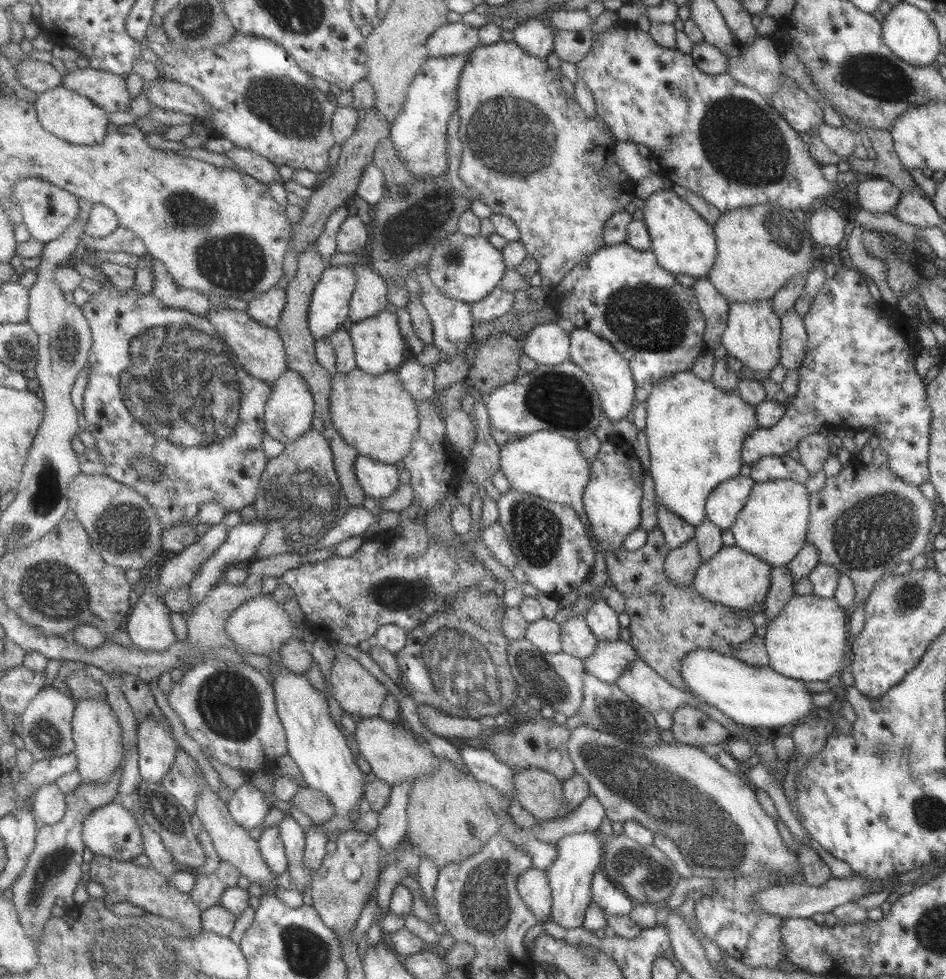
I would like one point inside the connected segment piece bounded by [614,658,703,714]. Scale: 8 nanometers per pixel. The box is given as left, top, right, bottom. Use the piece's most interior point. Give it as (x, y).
(641, 683)

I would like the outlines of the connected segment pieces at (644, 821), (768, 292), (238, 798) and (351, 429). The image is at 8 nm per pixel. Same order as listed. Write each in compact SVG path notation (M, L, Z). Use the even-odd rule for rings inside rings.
M583 725L572 731L568 748L577 772L587 778L590 794L605 807L606 817L620 823L635 820L653 834L667 835L679 847L692 876L716 881L753 876L777 882L781 878L791 881L791 876L800 869L797 855L785 847L775 821L761 809L753 787L740 774L730 773L699 747L659 742L648 751L648 748L643 750L628 741Z
M763 202L755 206L743 206L721 213L713 225L717 255L715 263L708 270L709 282L729 303L751 302L771 298L779 288L786 286L793 278L803 278L812 269L816 249L810 238L806 222L793 216L791 210L782 209L779 204Z
M249 781L234 791L228 800L228 807L232 817L250 831L263 824L271 808L267 796Z
M357 367L349 373L336 373L331 412L339 434L359 450L360 455L391 465L411 453L421 426L419 401L403 386L397 372L374 375Z

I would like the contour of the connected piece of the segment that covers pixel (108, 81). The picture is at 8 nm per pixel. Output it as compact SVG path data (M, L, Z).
M90 66L87 69L67 72L63 76L62 85L91 98L107 113L126 112L131 106L132 99L129 97L127 82L119 74Z

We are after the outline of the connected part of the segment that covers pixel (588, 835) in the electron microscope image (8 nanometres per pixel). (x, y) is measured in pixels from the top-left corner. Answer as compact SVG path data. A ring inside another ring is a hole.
M589 831L567 835L557 844L559 855L555 863L547 869L553 895L552 920L563 927L576 930L583 927L587 906L592 901L590 882L594 872L600 868L599 862L603 858L602 837L598 832Z

